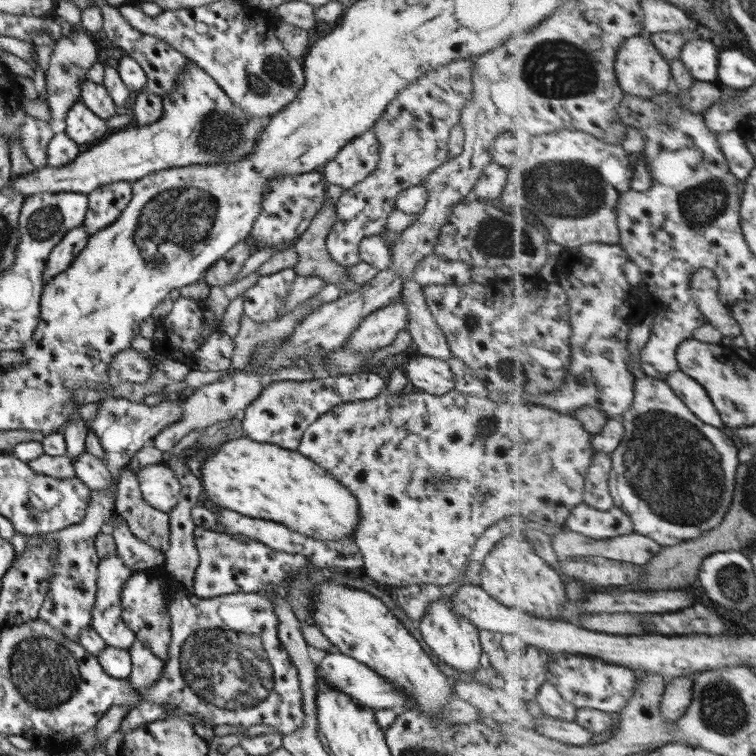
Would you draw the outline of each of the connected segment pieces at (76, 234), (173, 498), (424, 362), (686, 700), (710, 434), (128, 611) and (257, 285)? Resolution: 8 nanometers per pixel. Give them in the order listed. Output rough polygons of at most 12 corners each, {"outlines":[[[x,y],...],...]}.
{"outlines":[[[82,224],[67,231],[42,268],[48,282],[72,263],[89,235]],[[163,462],[139,470],[141,497],[168,514],[180,484]],[[410,354],[403,373],[413,391],[454,388],[448,364]],[[693,678],[665,685],[660,704],[665,720],[677,722],[693,700]],[[636,379],[610,494],[663,547],[724,522],[740,450]],[[164,564],[133,573],[120,619],[167,660],[167,600],[177,585]],[[294,270],[259,275],[242,292],[253,322],[276,320]]]}

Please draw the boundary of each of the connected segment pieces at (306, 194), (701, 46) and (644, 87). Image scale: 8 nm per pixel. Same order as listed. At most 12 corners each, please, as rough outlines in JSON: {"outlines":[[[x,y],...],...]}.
{"outlines":[[[319,169],[272,178],[246,239],[297,240],[326,198]],[[689,40],[679,57],[694,79],[719,80],[717,40]],[[646,33],[620,48],[626,94],[653,99],[673,83],[671,62]]]}

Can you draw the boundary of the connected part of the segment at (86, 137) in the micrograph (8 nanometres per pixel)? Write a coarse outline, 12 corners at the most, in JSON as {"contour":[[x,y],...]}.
{"contour":[[81,102],[71,105],[64,133],[75,144],[95,143],[110,131]]}

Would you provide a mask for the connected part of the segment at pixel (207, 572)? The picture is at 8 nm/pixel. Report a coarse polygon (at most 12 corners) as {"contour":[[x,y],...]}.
{"contour":[[194,525],[191,594],[280,589],[309,564],[247,536]]}

